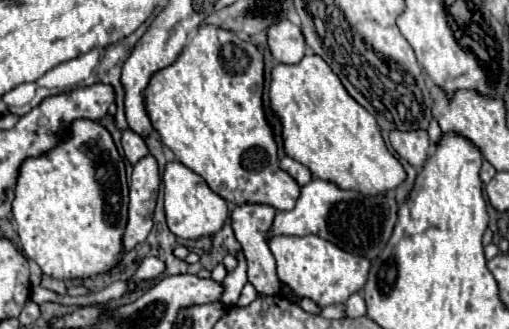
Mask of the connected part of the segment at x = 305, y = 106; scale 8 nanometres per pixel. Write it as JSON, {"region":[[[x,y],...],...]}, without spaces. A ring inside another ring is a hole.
{"region":[[[305,54],[297,64],[275,64],[269,84],[269,106],[281,120],[281,136],[285,154],[301,162],[321,180],[335,182],[343,190],[359,190],[363,194],[391,194],[405,180],[399,160],[389,154],[375,118],[359,106],[341,84],[339,76],[317,54]]]}

